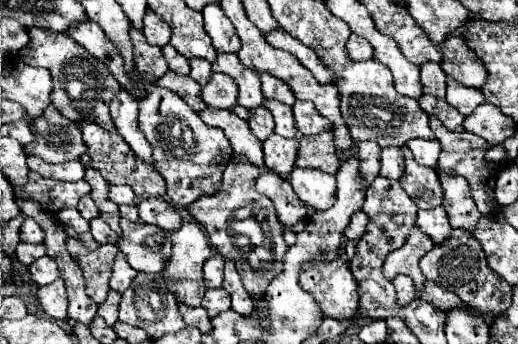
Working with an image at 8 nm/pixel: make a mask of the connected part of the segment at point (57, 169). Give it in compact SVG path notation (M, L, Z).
M28 156L28 168L38 172L44 178L56 178L64 182L76 182L84 178L84 166L76 162L62 162L62 164L48 164L36 156Z

